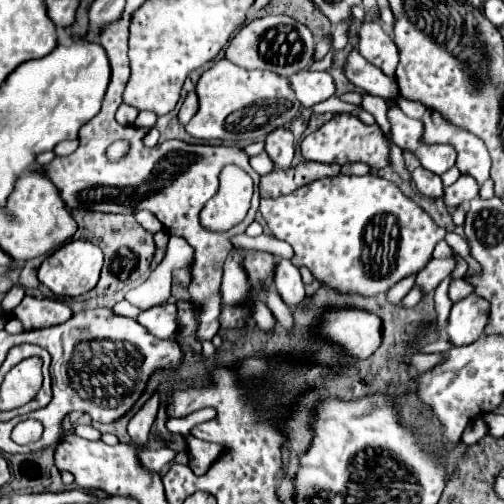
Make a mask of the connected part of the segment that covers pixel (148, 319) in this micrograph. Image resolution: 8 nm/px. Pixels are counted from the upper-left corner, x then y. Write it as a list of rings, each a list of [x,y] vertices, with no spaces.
[[[160,304],[150,310],[144,310],[136,318],[150,334],[162,340],[174,340],[180,332],[178,324],[178,306],[176,304]]]

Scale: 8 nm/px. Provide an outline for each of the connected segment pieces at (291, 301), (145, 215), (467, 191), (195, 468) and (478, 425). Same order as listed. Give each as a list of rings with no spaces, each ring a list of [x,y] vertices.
[[[278,260],[276,276],[274,276],[274,288],[278,290],[278,294],[282,296],[282,300],[290,308],[296,308],[306,298],[302,276],[290,260]]]
[[[140,210],[140,212],[136,212],[134,216],[136,216],[136,220],[138,220],[148,232],[152,232],[152,234],[156,234],[158,230],[164,230],[164,226],[160,224],[160,220],[158,220],[154,214],[146,212],[146,210]]]
[[[460,176],[452,186],[444,190],[444,204],[454,210],[464,202],[470,202],[478,196],[478,184],[470,176]]]
[[[188,436],[188,456],[190,456],[190,468],[194,474],[202,476],[210,470],[210,466],[226,452],[222,444],[212,444],[198,440],[194,436]]]
[[[477,420],[475,424],[469,422],[468,426],[465,428],[462,434],[462,440],[466,444],[475,444],[479,440],[481,440],[484,436],[487,435],[488,428],[486,428],[486,424],[482,422],[482,420]]]

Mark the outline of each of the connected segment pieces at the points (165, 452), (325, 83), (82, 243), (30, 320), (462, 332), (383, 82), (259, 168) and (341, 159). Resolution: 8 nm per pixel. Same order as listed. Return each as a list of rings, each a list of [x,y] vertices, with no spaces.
[[[169,448],[146,450],[146,454],[140,454],[140,462],[142,462],[144,468],[150,468],[150,470],[162,470],[162,468],[171,462],[175,456],[176,452]]]
[[[306,68],[288,80],[298,102],[302,102],[302,108],[312,108],[314,104],[334,96],[334,80],[328,72],[314,72]]]
[[[76,240],[64,244],[42,262],[38,270],[38,280],[58,296],[80,296],[96,286],[100,278],[100,268],[102,268],[102,250],[98,250],[98,246],[86,240]]]
[[[26,296],[24,302],[20,302],[12,310],[12,314],[22,322],[24,330],[38,330],[38,328],[50,328],[66,322],[72,316],[72,310],[60,300],[52,300],[52,298],[38,300]]]
[[[470,294],[452,306],[448,318],[448,340],[452,346],[466,346],[482,336],[488,322],[488,302],[476,294]]]
[[[354,46],[348,52],[346,58],[346,66],[344,66],[344,76],[360,90],[364,90],[366,94],[372,96],[380,96],[384,100],[392,100],[398,94],[398,86],[396,80],[386,76],[380,68],[372,66],[358,50],[358,46]]]
[[[260,152],[258,156],[252,156],[250,158],[250,166],[260,174],[260,176],[266,176],[270,174],[274,168],[272,168],[272,162],[270,162],[270,156],[266,152]]]
[[[334,114],[332,120],[328,120],[322,128],[316,132],[308,134],[300,142],[300,152],[306,160],[314,162],[336,162],[336,164],[346,164],[346,162],[366,162],[374,168],[384,168],[388,166],[388,144],[384,140],[384,132],[380,130],[378,124],[362,124],[354,114]]]

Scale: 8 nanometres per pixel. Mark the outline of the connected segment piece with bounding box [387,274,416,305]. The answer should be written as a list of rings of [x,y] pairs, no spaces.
[[[412,274],[396,283],[387,293],[387,300],[393,305],[399,305],[415,284],[416,274]]]

